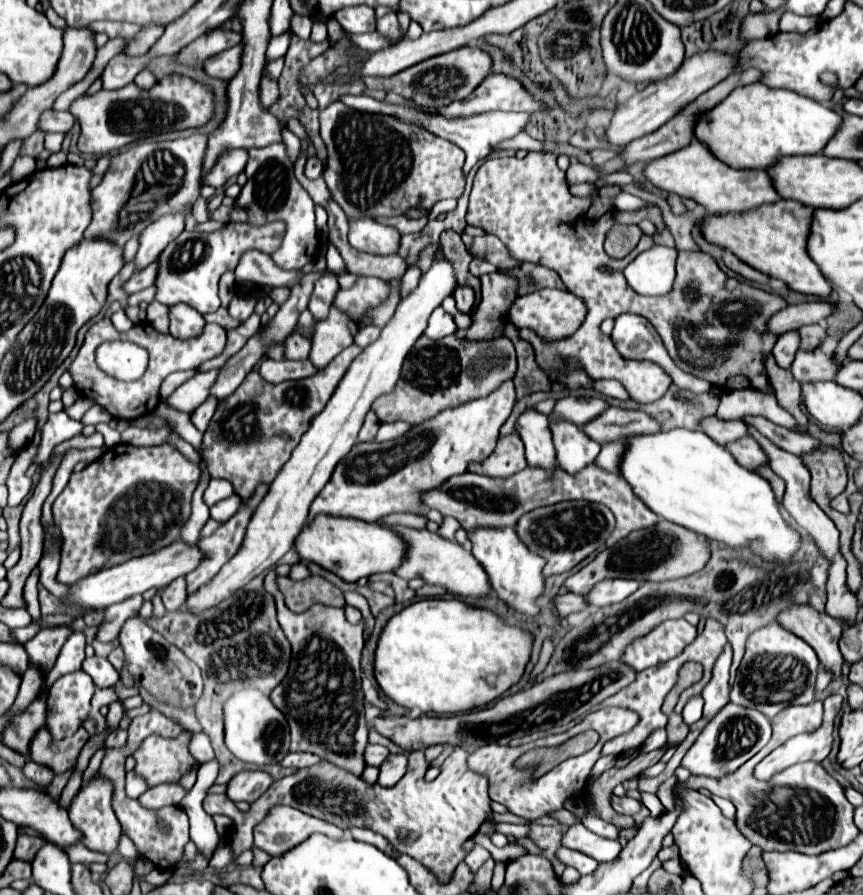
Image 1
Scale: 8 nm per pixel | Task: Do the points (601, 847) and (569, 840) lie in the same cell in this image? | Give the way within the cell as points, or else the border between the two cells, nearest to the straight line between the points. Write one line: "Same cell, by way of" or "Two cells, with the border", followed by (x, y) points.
Same cell, by way of (585, 841)

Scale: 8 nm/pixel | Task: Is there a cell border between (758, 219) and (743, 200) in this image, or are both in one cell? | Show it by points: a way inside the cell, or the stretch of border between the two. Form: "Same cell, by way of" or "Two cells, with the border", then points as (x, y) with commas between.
Two cells, with the border (706, 217), (729, 215), (730, 213), (741, 215), (758, 207), (764, 207), (764, 205), (776, 204), (782, 199)

